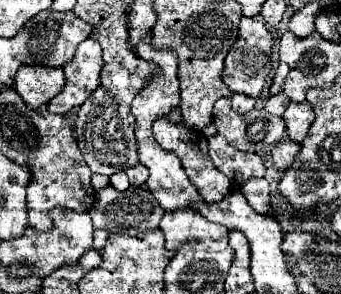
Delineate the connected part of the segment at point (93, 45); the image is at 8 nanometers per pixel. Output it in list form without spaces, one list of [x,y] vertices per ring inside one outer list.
[[[93,38],[79,44],[71,62],[63,66],[65,88],[51,98],[47,110],[51,114],[69,114],[73,108],[81,106],[89,94],[97,88],[101,72],[101,46]]]

